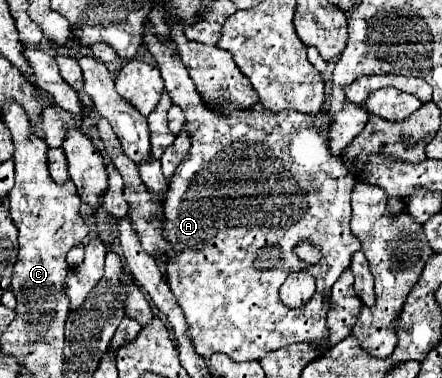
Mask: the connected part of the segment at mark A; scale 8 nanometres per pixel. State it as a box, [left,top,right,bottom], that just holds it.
[144,20,360,362]

